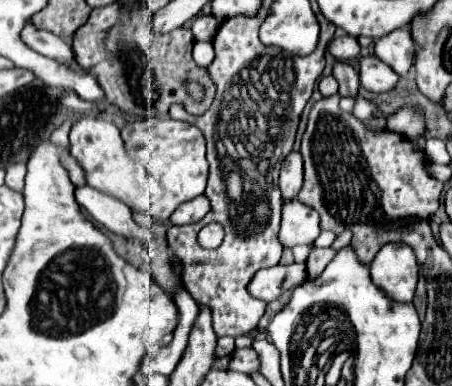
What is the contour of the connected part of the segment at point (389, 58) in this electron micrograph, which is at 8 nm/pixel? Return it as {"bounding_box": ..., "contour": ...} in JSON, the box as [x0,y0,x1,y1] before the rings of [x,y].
{"bounding_box":[375,28,415,76],"contour":[[[399,28],[389,36],[375,40],[375,54],[387,66],[391,66],[399,76],[407,76],[411,72],[415,60],[415,44],[407,28]]]}

